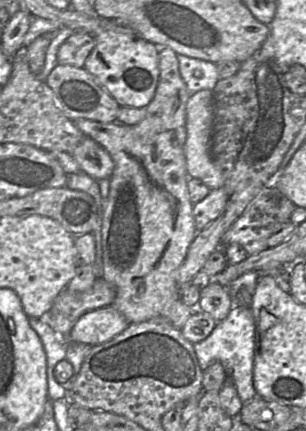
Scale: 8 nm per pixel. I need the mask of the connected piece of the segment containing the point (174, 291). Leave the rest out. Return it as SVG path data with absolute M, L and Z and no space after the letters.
M158 46L159 55L159 82L152 101L146 107L146 115L143 120L135 125L124 125L120 122L101 123L97 121L91 121L86 119L73 120L75 126L86 136L90 137L104 147L111 155L114 161L114 171L110 177L110 192L107 199L103 200L103 214L102 214L102 259L101 266L102 272L100 276L111 283L116 289L116 297L112 306L117 309L130 324L138 324L151 320L153 318L162 317L167 319L175 328L181 329L190 315L193 313L193 309L187 306L181 299L180 288L177 283L177 272L184 261L188 249L193 242L198 231L195 225L195 218L193 213L194 203L191 201L188 191L188 182L191 176L188 173L186 158L184 153L184 145L187 138L186 130L186 106L188 99L192 95L179 72L179 62L177 54L167 46Z

